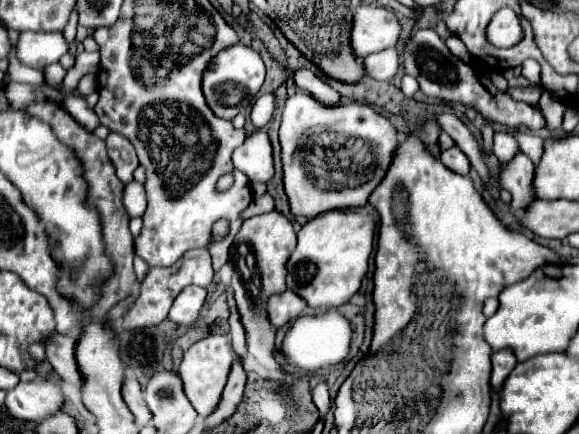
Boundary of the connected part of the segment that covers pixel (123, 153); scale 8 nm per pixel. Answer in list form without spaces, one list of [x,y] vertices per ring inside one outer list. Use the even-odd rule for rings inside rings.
[[[111,132],[105,138],[105,146],[107,146],[107,156],[117,172],[117,178],[121,182],[131,182],[133,170],[139,166],[139,160],[137,160],[137,154],[135,154],[135,148],[131,146],[131,142],[125,136]]]

